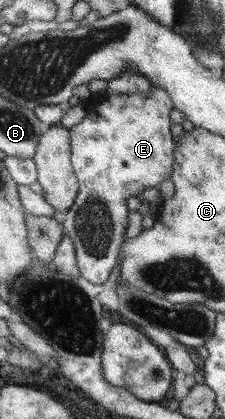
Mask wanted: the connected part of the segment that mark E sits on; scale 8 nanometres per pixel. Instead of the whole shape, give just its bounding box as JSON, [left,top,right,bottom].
[60,87,172,285]

